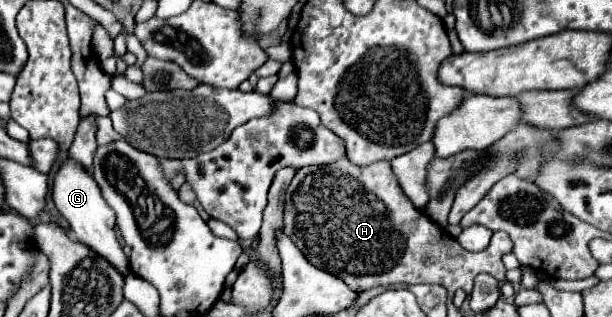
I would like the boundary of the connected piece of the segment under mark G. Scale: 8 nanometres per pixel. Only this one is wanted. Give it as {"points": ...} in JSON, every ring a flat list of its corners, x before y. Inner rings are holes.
{"points":[[67,158,59,166,59,170,53,178,51,196,53,196,55,208,59,210,59,214,69,222,75,238,79,242,87,244,91,250,95,250,105,260,109,260,121,274,129,274,127,256,123,254,123,250,117,242,117,236,115,236,115,214,113,214,113,210,109,210,107,202,103,200,101,190,97,186,97,182,93,180,91,172,85,170,83,166,77,166,73,162,73,158]]}

